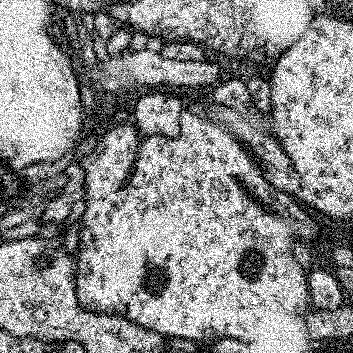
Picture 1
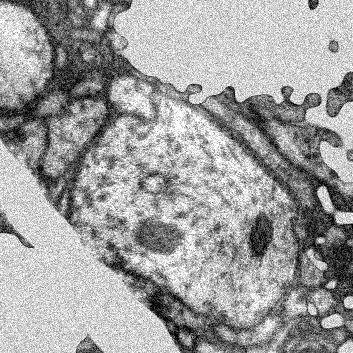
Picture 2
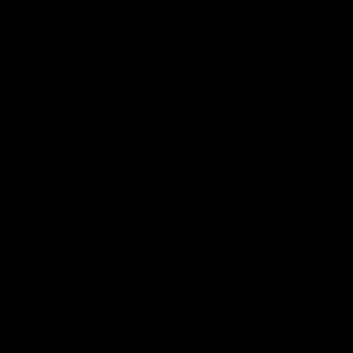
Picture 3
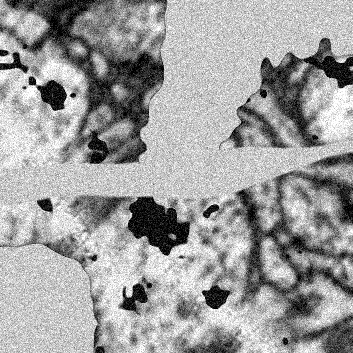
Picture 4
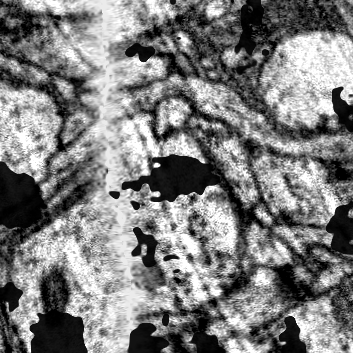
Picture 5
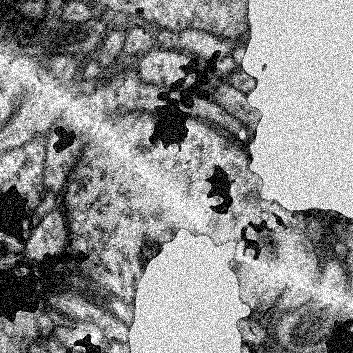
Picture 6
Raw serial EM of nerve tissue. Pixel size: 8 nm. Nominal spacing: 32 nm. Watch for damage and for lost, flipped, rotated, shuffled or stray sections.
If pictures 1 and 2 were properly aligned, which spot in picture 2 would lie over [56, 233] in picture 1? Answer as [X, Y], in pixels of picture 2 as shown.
[51, 192]

